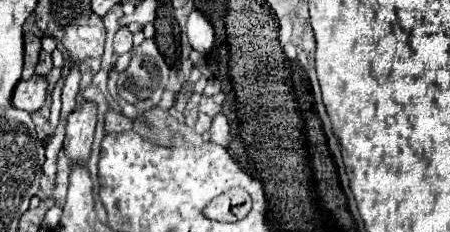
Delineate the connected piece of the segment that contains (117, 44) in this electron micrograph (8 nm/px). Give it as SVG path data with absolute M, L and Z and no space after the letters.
M121 27L117 33L115 33L115 41L113 41L113 51L117 57L125 55L129 49L133 47L133 35L127 27Z

